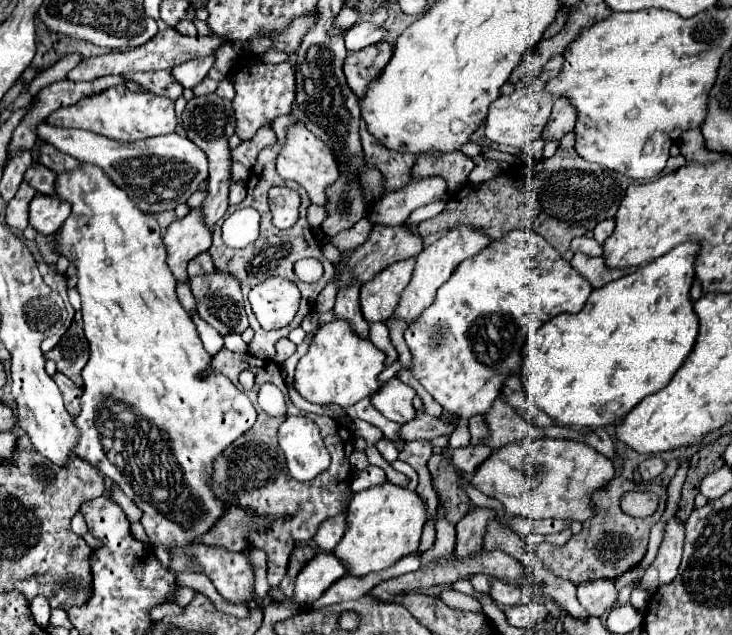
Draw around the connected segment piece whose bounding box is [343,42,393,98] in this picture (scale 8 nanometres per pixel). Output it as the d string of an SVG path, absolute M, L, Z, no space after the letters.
M379 42L379 46L367 46L367 50L347 54L343 62L343 74L347 78L349 88L361 98L367 90L367 84L379 76L387 60L391 60L393 48L387 42Z

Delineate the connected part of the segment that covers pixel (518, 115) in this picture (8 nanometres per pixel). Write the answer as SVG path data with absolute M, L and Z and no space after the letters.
M515 90L509 96L499 96L489 108L487 122L485 122L485 136L497 144L525 148L527 144L531 144L541 136L543 126L547 124L547 118L551 114L551 106L553 106L553 98L551 94L547 94L547 90L525 94L525 96L519 96L519 90Z

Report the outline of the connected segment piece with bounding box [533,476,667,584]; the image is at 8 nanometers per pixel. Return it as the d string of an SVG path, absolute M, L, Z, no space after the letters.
M613 478L611 484L607 484L607 490L601 490L599 494L595 494L595 508L597 508L597 518L587 520L583 524L583 530L575 536L571 536L571 540L565 546L551 546L547 542L541 542L539 546L535 546L533 550L539 554L539 558L543 558L543 562L547 562L547 566L551 568L551 572L559 574L559 578L567 578L573 584L581 584L587 580L597 580L597 578L617 578L623 572L635 568L645 552L647 552L647 544L649 544L649 532L651 526L661 518L665 504L659 504L657 512L649 518L631 518L627 516L621 506L619 500L625 492L629 490L651 490L655 492L661 500L665 500L665 486L657 484L657 482L641 482L635 484L627 478Z

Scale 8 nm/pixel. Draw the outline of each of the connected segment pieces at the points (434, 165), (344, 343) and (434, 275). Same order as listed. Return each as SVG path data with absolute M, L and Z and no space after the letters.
M461 152L443 154L443 158L417 158L411 170L411 180L441 176L447 182L447 190L457 192L467 184L467 176L473 166L473 160Z
M331 320L323 324L315 334L309 350L297 362L295 370L295 390L315 404L337 404L349 408L359 400L375 394L379 390L377 376L385 368L385 354L373 346L371 340L359 338L347 322Z
M461 226L459 230L449 230L445 236L441 236L437 242L433 242L431 246L423 248L419 252L419 256L415 258L415 270L413 270L413 278L409 282L409 286L401 292L399 302L391 314L393 320L405 320L407 324L415 322L421 312L431 306L431 302L435 300L435 292L439 290L439 286L443 286L453 270L467 258L475 256L477 252L481 252L487 246L487 238L483 238L483 234L479 234L477 230L471 230L467 226Z

